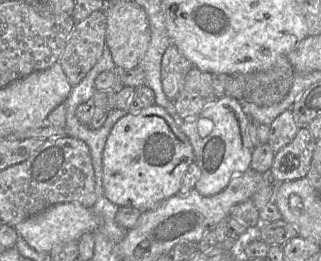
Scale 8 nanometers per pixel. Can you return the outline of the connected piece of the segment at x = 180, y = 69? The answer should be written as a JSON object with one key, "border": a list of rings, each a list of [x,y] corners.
{"border":[[[171,43],[165,50],[161,61],[161,79],[163,90],[171,101],[178,97],[193,66],[175,44]]]}

